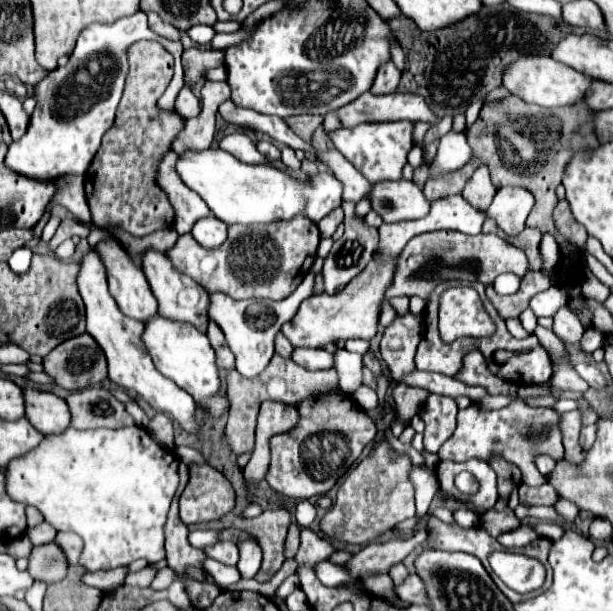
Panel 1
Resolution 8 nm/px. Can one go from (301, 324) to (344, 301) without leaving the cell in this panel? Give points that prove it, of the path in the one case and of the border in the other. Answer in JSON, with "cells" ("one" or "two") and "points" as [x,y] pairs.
{"cells":"one","points":[[324,316]]}

